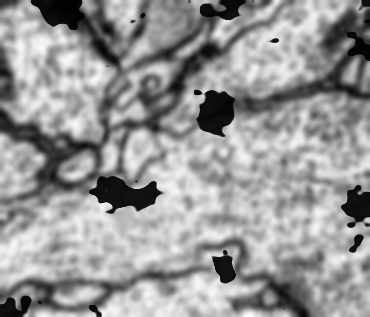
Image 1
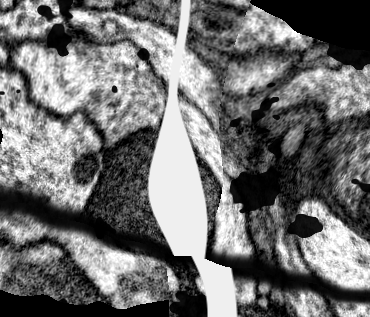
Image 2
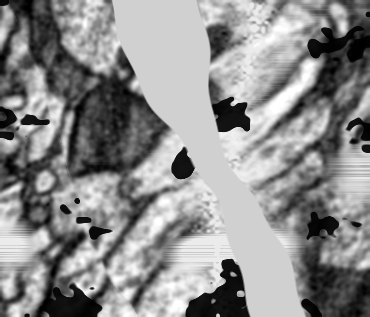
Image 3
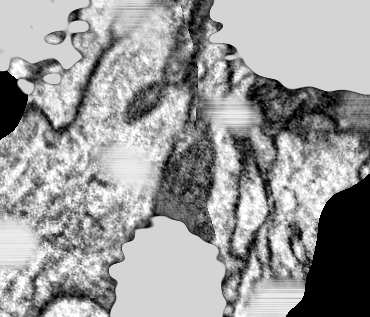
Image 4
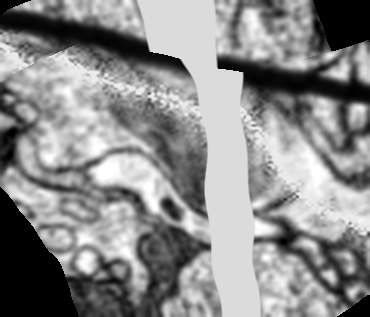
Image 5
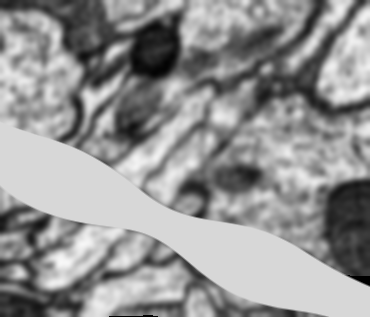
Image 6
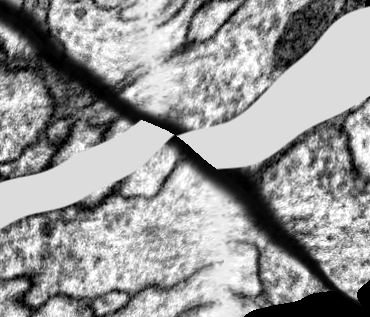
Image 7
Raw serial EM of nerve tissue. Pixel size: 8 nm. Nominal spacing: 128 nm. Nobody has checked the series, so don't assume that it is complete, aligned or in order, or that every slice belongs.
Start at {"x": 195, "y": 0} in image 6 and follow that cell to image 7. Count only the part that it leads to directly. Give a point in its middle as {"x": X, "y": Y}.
{"x": 196, "y": 92}

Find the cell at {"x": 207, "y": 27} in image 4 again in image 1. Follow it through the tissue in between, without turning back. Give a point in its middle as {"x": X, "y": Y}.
{"x": 144, "y": 144}

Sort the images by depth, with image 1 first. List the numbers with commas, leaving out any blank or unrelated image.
1, 7, 4, 5, 6, 3, 2

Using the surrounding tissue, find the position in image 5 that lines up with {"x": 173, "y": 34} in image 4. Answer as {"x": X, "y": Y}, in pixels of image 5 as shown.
{"x": 329, "y": 174}

